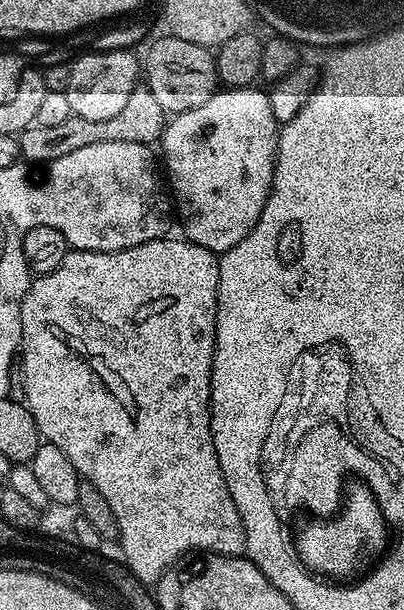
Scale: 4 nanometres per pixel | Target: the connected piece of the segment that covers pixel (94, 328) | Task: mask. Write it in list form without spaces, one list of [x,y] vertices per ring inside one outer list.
[[[171,238],[154,239],[124,251],[68,250],[59,268],[51,273],[36,275],[28,282],[21,305],[21,364],[27,398],[25,405],[31,410],[40,436],[46,442],[57,445],[61,453],[73,461],[73,469],[77,469],[77,473],[91,483],[93,489],[105,497],[105,501],[109,501],[109,509],[113,509],[113,517],[117,517],[117,546],[123,550],[122,562],[131,574],[146,585],[158,583],[167,568],[174,567],[188,553],[243,555],[247,549],[241,513],[225,485],[211,432],[211,366],[215,352],[219,260],[216,252],[196,243],[188,243],[186,238]]]

